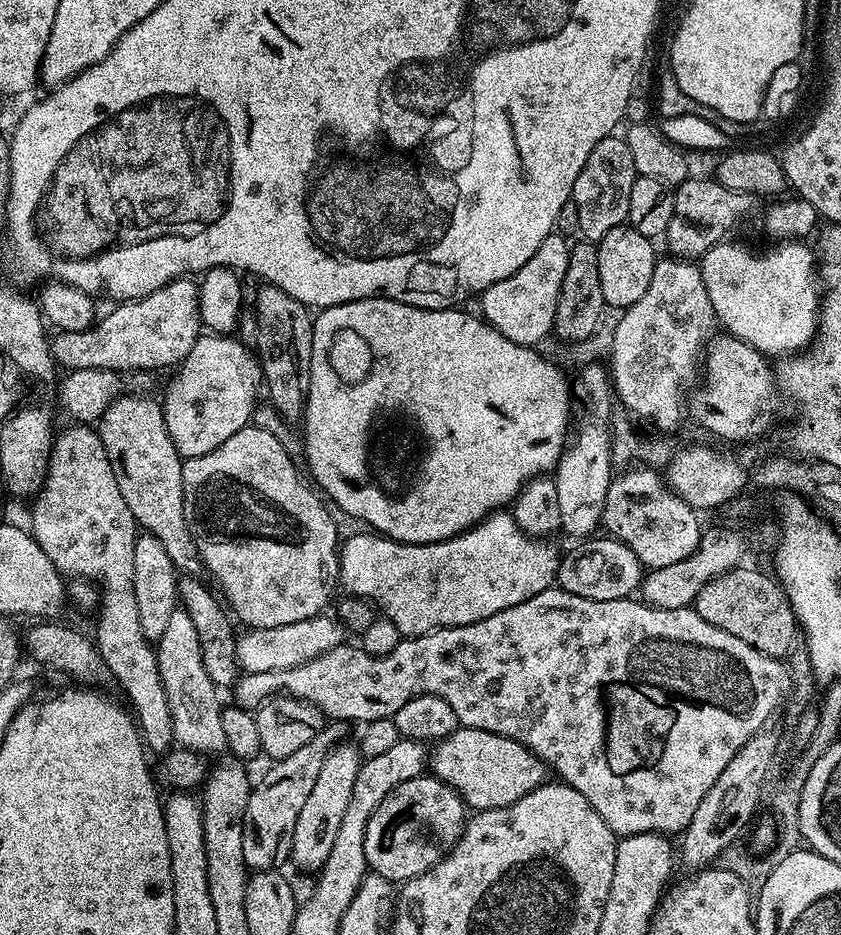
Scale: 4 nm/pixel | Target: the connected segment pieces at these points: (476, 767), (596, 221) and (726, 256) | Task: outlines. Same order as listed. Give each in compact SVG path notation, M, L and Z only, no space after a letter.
M463 726L455 728L450 735L431 749L430 772L446 786L450 786L460 795L465 805L476 812L510 806L514 802L518 802L518 798L530 794L530 790L534 790L546 780L546 776L544 776L546 765L525 744L514 742L514 738L506 738L502 734L490 734L490 730Z
M623 135L602 138L602 142L590 150L590 158L586 158L586 166L582 166L582 174L578 174L572 187L570 201L578 210L578 232L585 241L599 242L603 236L610 234L610 230L621 227L627 221L630 186L634 186L636 178L634 157Z
M725 238L719 244L710 246L710 250L706 250L706 254L699 257L698 263L700 273L702 274L702 282L706 282L706 294L710 294L710 306L714 306L714 314L716 315L719 327L723 329L729 336L737 336L740 340L746 341L751 348L756 348L759 352L764 353L768 358L780 358L785 354L795 354L808 347L812 343L816 335L816 326L818 323L818 309L822 299L821 289L816 289L818 285L818 260L814 255L813 249L808 248L804 242L784 242L779 246L772 246L768 256L751 256L738 241L733 238Z

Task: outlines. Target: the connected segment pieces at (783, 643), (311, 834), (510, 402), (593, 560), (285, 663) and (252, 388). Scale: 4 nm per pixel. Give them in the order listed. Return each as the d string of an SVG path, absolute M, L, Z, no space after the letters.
M737 566L729 572L718 574L702 590L698 590L696 613L710 626L718 626L718 630L726 630L726 634L734 634L734 638L742 638L746 646L758 650L767 656L777 658L787 657L792 643L798 640L798 625L796 615L790 606L788 596L780 586L780 581L775 575L767 576L756 568Z
M341 742L328 752L322 764L321 773L314 782L313 791L306 798L301 813L298 814L297 825L294 826L294 838L291 839L291 863L302 870L318 872L330 856L334 846L335 835L342 824L343 812L350 802L354 781L362 763L359 747L350 742Z
M371 296L362 302L346 302L323 309L314 320L309 392L302 417L304 456L308 459L315 487L346 515L357 516L379 535L404 544L442 542L481 523L493 510L511 505L525 481L543 477L555 469L566 447L564 431L568 428L570 380L564 377L558 365L551 364L536 351L535 347L527 344L515 344L494 330L487 320L456 306L415 308L409 304L390 302L385 296Z
M607 534L601 540L589 538L577 543L576 548L566 551L559 557L555 583L570 594L578 594L582 598L590 598L598 602L629 599L644 581L646 569L643 562L634 554L630 546Z
M332 614L304 618L302 622L290 622L290 626L248 628L236 637L236 661L241 673L266 674L288 670L290 666L300 666L302 662L310 662L310 658L318 658L318 654L326 654L326 650L334 650L345 640L345 628Z
M201 334L194 342L194 346L190 346L190 354L186 354L186 358L181 360L178 367L175 369L176 380L172 380L168 384L168 389L164 392L162 397L162 405L165 416L166 430L169 431L169 436L173 440L174 446L177 448L181 457L191 458L194 456L201 456L202 454L210 454L210 450L214 450L218 446L222 446L222 442L226 442L226 438L230 438L230 434L238 434L238 430L249 427L252 416L252 411L256 408L256 387L260 388L262 384L260 362L255 351L248 348L243 339L235 338L228 334Z

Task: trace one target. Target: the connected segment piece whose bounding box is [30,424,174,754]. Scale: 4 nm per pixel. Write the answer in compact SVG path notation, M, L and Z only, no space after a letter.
M73 424L74 426L66 429L64 432L60 431L55 435L49 453L49 461L46 471L46 479L42 488L37 492L35 498L31 501L32 504L32 525L30 531L32 537L38 542L38 546L42 546L42 550L46 550L46 558L50 558L50 562L54 562L54 566L65 577L84 577L87 580L93 581L99 588L99 603L98 611L100 610L100 617L96 620L96 632L94 631L94 643L96 649L102 654L102 658L106 662L106 666L110 670L113 681L118 685L122 691L128 695L127 703L130 705L131 711L134 713L134 719L139 727L140 735L143 743L146 745L149 753L164 754L173 747L174 741L172 739L172 719L170 718L170 706L166 702L166 690L162 686L162 678L158 672L158 662L156 661L155 647L144 637L142 630L142 622L138 622L138 602L134 598L134 586L132 579L134 578L134 546L136 545L136 538L138 535L138 525L134 518L134 514L130 512L122 492L117 482L116 474L113 472L111 462L105 452L105 448L101 442L97 431L86 424Z

